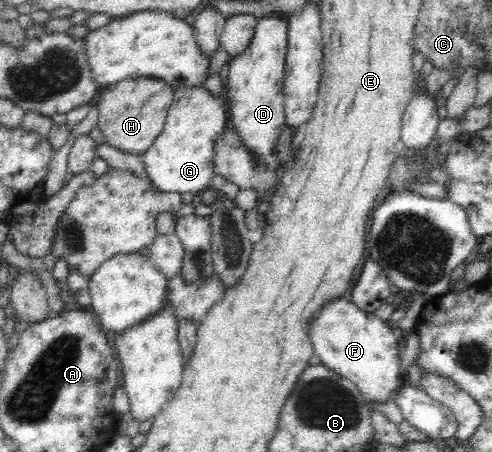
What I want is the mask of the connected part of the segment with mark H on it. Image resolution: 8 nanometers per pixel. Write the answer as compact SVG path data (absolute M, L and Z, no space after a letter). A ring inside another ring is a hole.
M140 77L126 79L111 85L103 91L101 99L97 102L97 109L100 111L98 116L98 129L104 133L107 144L116 148L122 154L132 154L141 156L148 151L154 144L156 138L164 129L168 110L173 103L175 90L170 83L164 82L154 77Z

